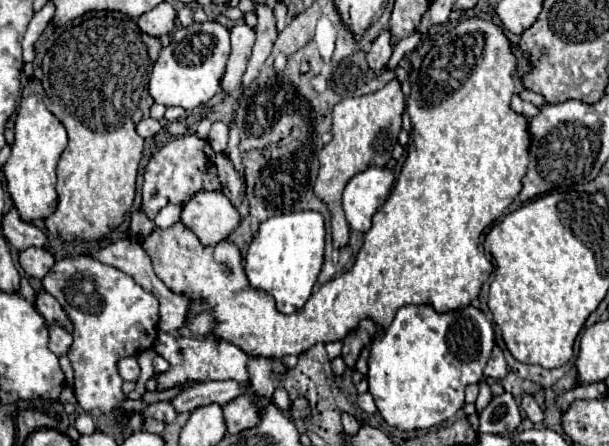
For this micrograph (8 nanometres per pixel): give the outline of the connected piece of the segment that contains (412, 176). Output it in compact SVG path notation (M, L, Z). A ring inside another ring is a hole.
M467 18L435 42L419 70L419 76L425 78L419 78L407 100L407 112L413 122L407 158L389 198L373 214L373 226L363 238L363 246L353 268L323 284L295 314L285 316L277 312L271 294L251 288L243 272L239 248L235 244L225 240L211 248L203 248L197 236L181 222L167 230L157 228L141 244L153 262L155 274L163 280L163 284L167 284L167 288L185 292L191 298L203 298L211 310L207 314L191 316L187 320L187 328L199 336L213 332L217 338L229 340L243 348L249 356L283 358L299 356L317 342L327 344L343 340L351 330L357 330L359 322L365 318L387 328L395 312L403 306L427 304L435 312L451 312L469 306L479 296L483 282L493 272L493 264L485 258L485 254L479 256L479 236L517 198L521 192L521 178L527 172L527 152L531 138L527 132L527 118L509 108L515 70L517 60L509 52L509 40L493 22Z

